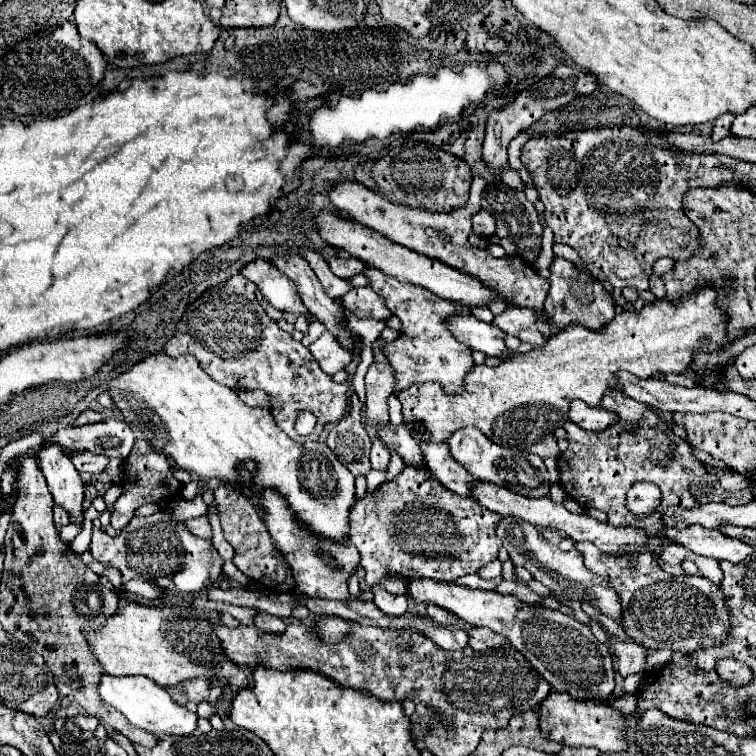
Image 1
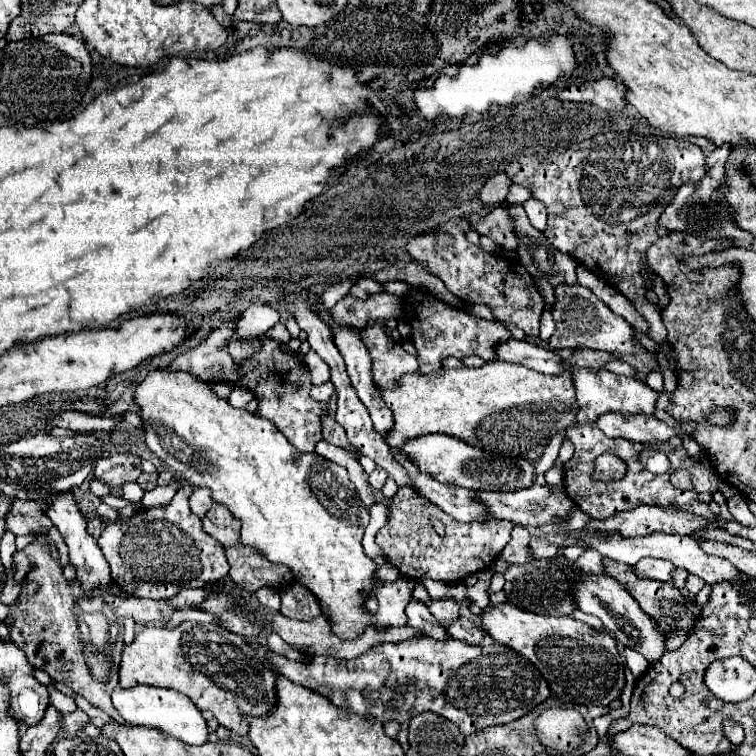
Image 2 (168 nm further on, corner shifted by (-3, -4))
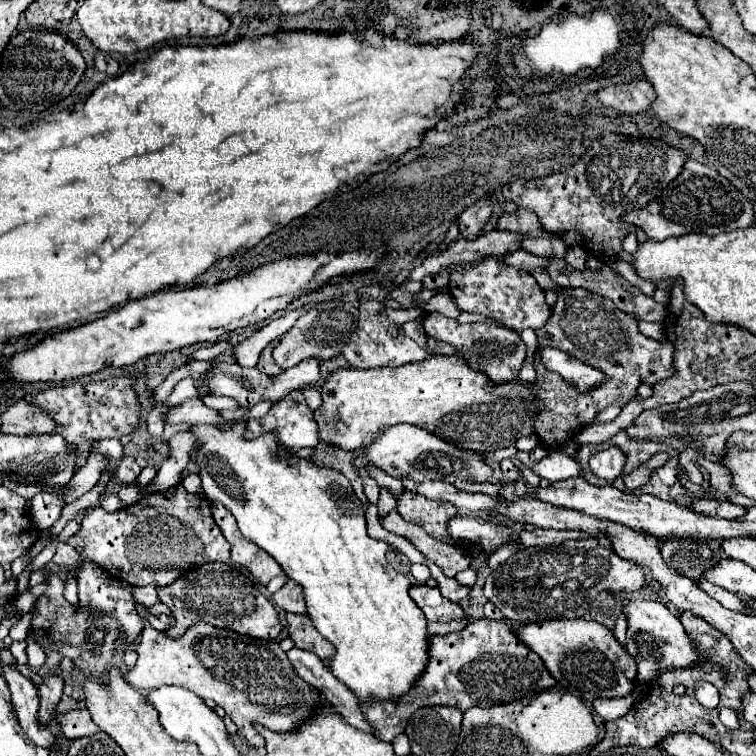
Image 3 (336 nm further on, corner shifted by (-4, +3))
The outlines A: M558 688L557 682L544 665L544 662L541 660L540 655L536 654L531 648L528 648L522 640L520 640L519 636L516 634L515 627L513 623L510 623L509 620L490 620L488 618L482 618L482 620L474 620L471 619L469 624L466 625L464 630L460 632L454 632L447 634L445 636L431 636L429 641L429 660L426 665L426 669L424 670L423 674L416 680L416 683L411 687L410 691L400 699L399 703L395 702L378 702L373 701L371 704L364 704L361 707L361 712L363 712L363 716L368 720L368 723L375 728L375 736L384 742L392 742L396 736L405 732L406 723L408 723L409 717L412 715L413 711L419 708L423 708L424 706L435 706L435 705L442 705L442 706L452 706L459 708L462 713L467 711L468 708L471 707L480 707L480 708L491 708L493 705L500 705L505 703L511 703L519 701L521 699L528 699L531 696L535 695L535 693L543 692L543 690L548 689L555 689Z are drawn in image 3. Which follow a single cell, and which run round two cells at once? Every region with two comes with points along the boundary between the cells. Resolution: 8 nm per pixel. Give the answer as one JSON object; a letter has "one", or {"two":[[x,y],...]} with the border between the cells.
{"A":"one"}

